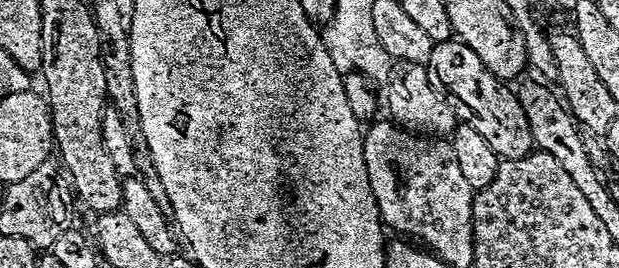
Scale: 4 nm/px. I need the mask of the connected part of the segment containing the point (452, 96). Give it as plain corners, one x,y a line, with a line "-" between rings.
456,40
435,42
429,61
424,65
431,84
447,95
458,123
475,128
475,132
479,132
479,136
491,144
498,159
519,160
533,153
535,147
531,128
516,93
512,89
508,90
505,87
508,85
491,73
483,60
479,60
479,56
467,48
467,44

